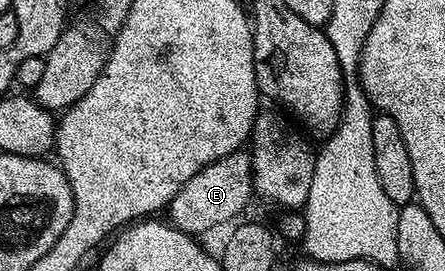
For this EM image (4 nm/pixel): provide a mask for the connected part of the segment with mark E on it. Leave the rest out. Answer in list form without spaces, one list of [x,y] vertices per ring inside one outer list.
[[[237,151],[202,167],[190,183],[174,195],[168,205],[166,217],[175,229],[184,233],[201,235],[224,225],[227,221],[235,222],[240,212],[248,205],[248,200],[253,200],[254,186],[252,184],[252,159],[247,152]]]

